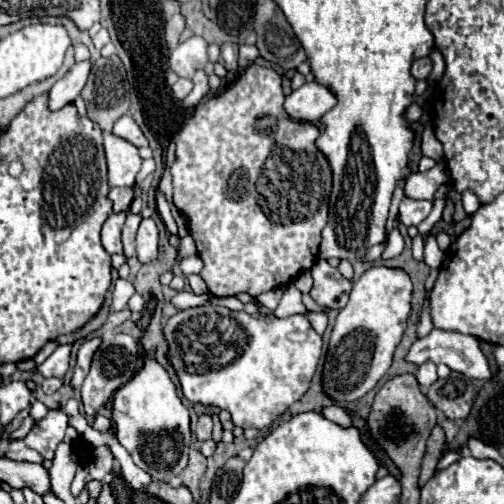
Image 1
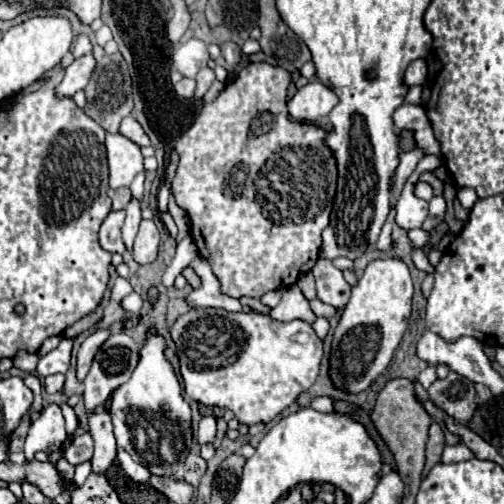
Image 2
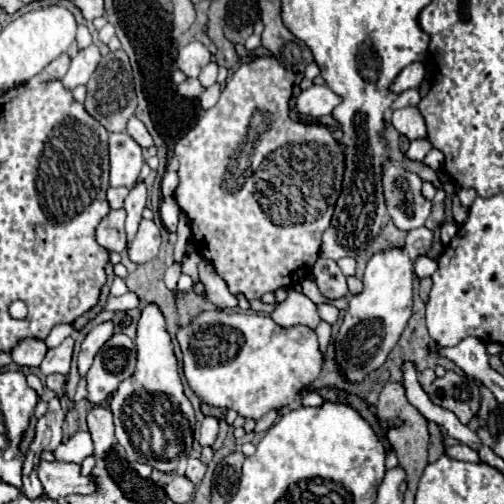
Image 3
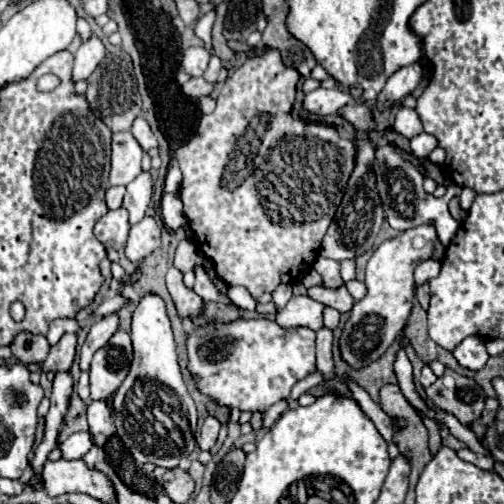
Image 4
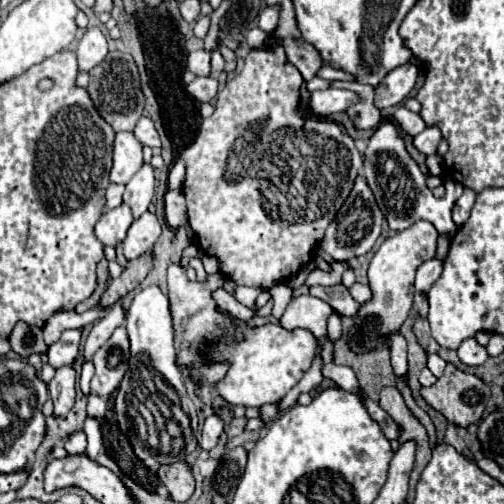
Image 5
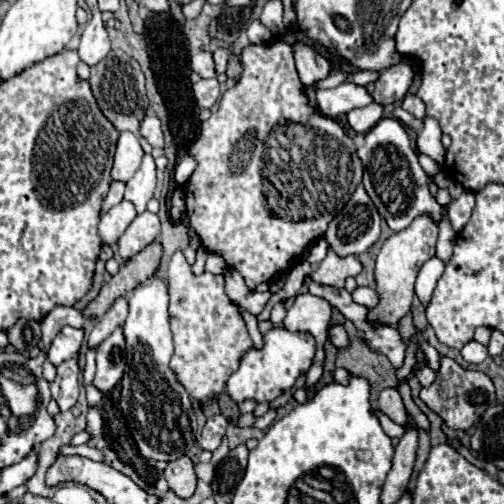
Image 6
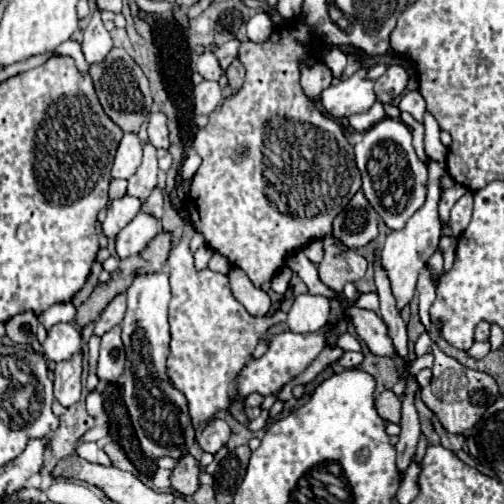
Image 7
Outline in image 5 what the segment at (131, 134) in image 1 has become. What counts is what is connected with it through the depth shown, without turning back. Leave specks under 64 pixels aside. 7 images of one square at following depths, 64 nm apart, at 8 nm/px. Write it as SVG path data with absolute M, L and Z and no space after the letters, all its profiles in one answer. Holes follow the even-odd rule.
M140 118L136 128L134 128L134 136L144 144L144 146L150 146L150 148L156 148L160 146L160 138L158 138L158 132L152 124L150 118Z

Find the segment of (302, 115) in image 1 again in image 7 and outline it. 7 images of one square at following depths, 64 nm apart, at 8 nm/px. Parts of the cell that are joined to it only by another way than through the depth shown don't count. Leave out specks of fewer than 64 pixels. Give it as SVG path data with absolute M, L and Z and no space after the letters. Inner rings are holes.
M362 68L352 78L346 78L340 84L322 90L320 102L324 110L336 120L366 112L376 102L374 82L366 78L366 70Z

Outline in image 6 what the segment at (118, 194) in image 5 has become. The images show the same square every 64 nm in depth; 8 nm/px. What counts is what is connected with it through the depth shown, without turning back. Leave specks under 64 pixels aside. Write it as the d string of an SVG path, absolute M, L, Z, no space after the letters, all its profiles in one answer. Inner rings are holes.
M112 182L110 184L110 190L106 194L106 200L104 200L104 210L116 206L118 202L122 202L122 196L124 196L124 184L122 182Z

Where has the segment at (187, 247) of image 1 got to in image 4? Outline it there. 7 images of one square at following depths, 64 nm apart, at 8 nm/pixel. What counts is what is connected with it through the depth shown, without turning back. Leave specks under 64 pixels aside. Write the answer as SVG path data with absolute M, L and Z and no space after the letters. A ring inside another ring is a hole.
M172 266L168 270L168 274L166 274L166 286L168 286L168 292L172 294L172 298L176 302L180 318L188 318L188 316L196 318L200 314L200 310L202 310L202 298L194 290L190 290L190 288L186 288L182 284L182 272L178 268Z

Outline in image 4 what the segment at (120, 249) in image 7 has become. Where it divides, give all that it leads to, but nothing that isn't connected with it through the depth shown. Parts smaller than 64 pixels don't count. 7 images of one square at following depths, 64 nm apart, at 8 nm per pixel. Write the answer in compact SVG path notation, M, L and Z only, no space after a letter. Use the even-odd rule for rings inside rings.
M146 216L136 226L130 228L128 244L126 244L126 258L132 262L142 262L160 246L160 228L154 218Z

